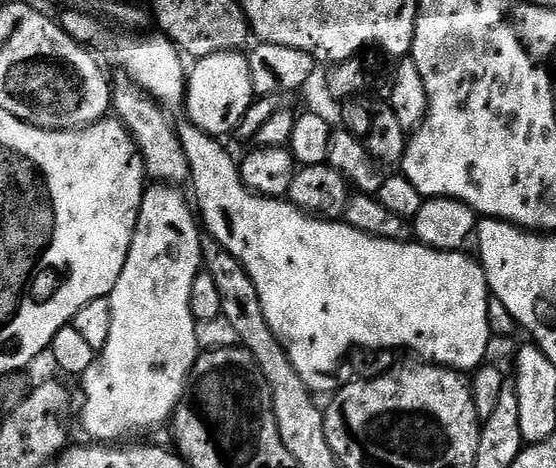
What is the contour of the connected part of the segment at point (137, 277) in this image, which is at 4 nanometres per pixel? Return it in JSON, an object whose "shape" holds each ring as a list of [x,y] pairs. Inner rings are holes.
{"shape":[[[154,184],[151,187],[142,195],[140,216],[136,220],[124,272],[120,272],[120,280],[116,280],[109,297],[112,332],[108,332],[108,344],[104,344],[88,372],[80,378],[82,394],[86,397],[82,406],[82,426],[90,437],[87,439],[98,444],[118,444],[129,434],[138,434],[141,430],[150,432],[161,427],[161,422],[169,423],[200,353],[190,297],[192,284],[204,266],[204,238],[191,203],[186,203],[178,191],[181,189],[170,184]]]}

